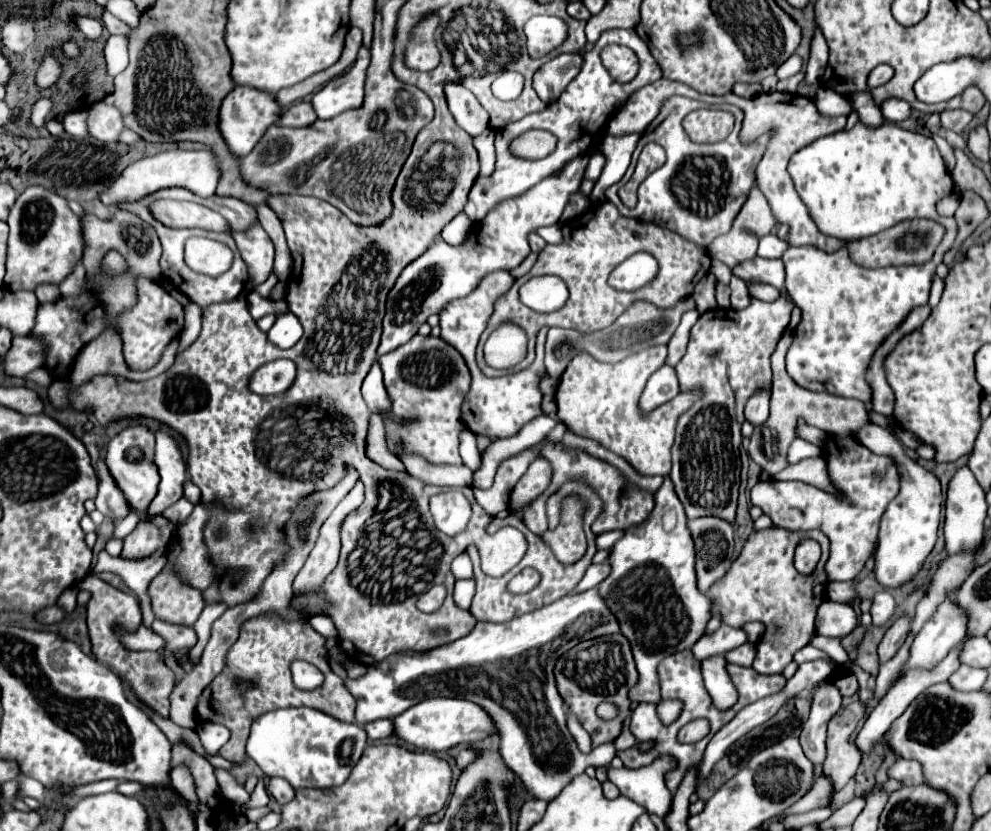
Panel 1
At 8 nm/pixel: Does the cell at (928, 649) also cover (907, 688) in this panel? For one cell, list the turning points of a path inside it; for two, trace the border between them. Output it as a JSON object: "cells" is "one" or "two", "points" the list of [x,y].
{"cells":"two","points":[[898,679],[901,679],[907,672],[911,672],[914,669],[929,671],[937,668],[948,656],[948,653],[954,647],[959,646]]}

